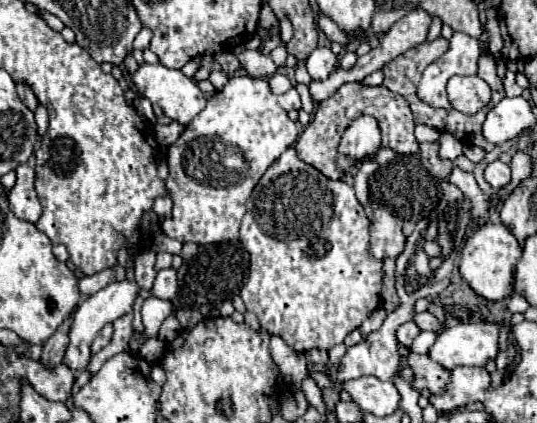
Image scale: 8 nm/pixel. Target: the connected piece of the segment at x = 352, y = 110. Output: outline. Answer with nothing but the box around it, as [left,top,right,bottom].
[296,83,418,179]

